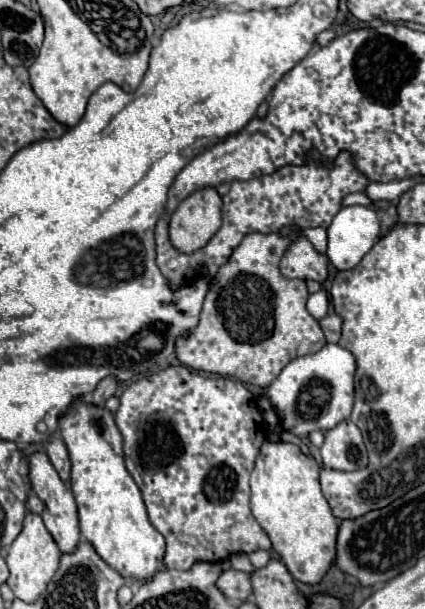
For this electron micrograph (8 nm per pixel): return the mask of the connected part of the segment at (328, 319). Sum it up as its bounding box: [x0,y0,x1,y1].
[320,314,342,342]

